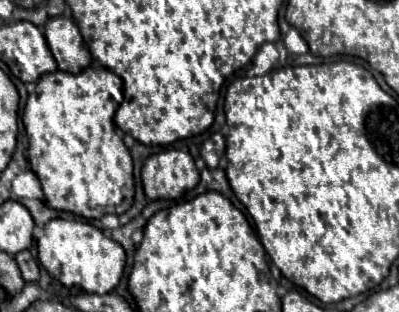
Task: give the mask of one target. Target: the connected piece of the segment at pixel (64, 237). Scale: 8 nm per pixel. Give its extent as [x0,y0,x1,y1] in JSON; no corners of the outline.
[38,218,126,294]

